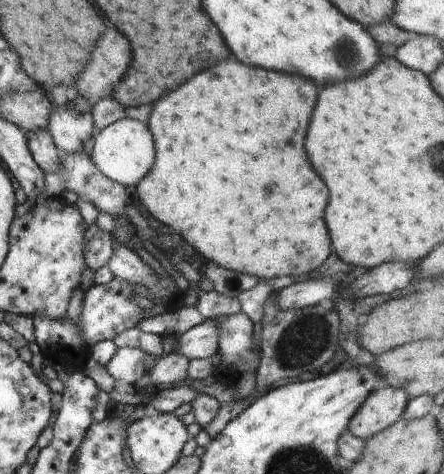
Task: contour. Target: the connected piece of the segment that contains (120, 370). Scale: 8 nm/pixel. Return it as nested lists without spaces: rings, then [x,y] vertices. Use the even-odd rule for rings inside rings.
[[[117,347],[117,352],[107,363],[106,370],[117,382],[136,385],[147,374],[147,358],[147,352],[139,348]]]

